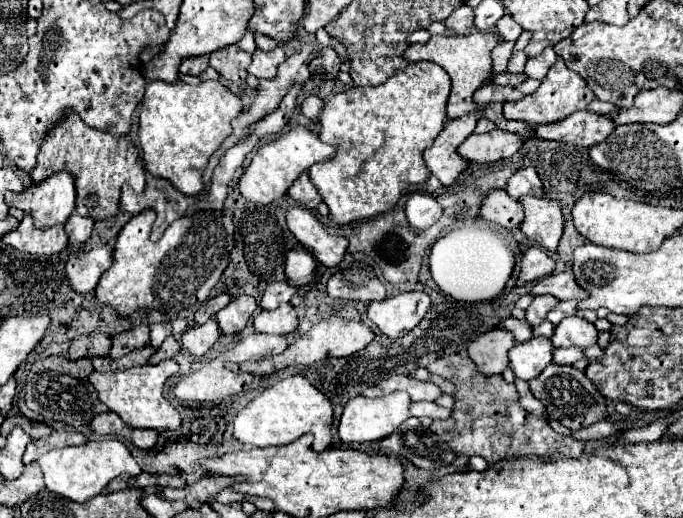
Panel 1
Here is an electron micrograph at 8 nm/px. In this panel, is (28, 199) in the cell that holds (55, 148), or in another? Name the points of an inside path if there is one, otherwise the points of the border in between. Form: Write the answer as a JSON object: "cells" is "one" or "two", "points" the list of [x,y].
{"cells":"two","points":[[33,184],[39,184],[39,182],[45,181],[51,174],[59,173],[60,171],[70,173],[74,177],[76,190],[75,212]]}

